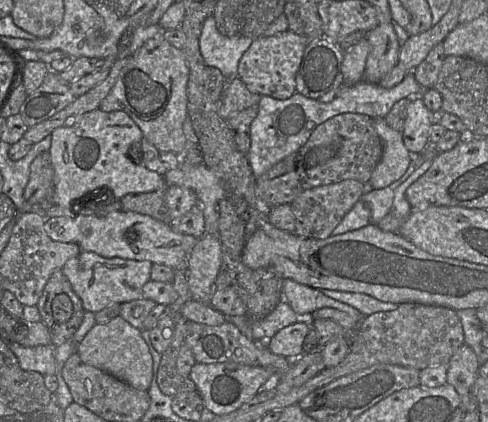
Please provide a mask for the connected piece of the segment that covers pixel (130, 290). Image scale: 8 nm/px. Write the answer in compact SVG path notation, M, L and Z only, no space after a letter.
M81 251L62 268L86 311L97 313L111 304L122 304L143 298L143 286L150 281L152 262L120 257L105 258L94 252Z

